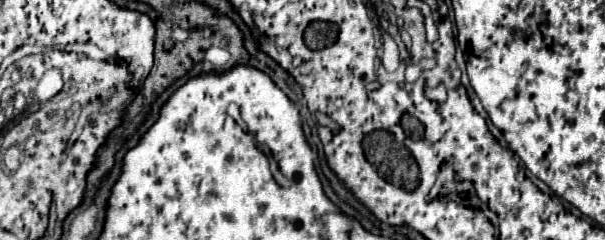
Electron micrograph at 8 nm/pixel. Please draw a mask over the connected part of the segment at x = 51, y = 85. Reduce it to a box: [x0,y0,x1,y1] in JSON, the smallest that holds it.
[35,69,64,103]

